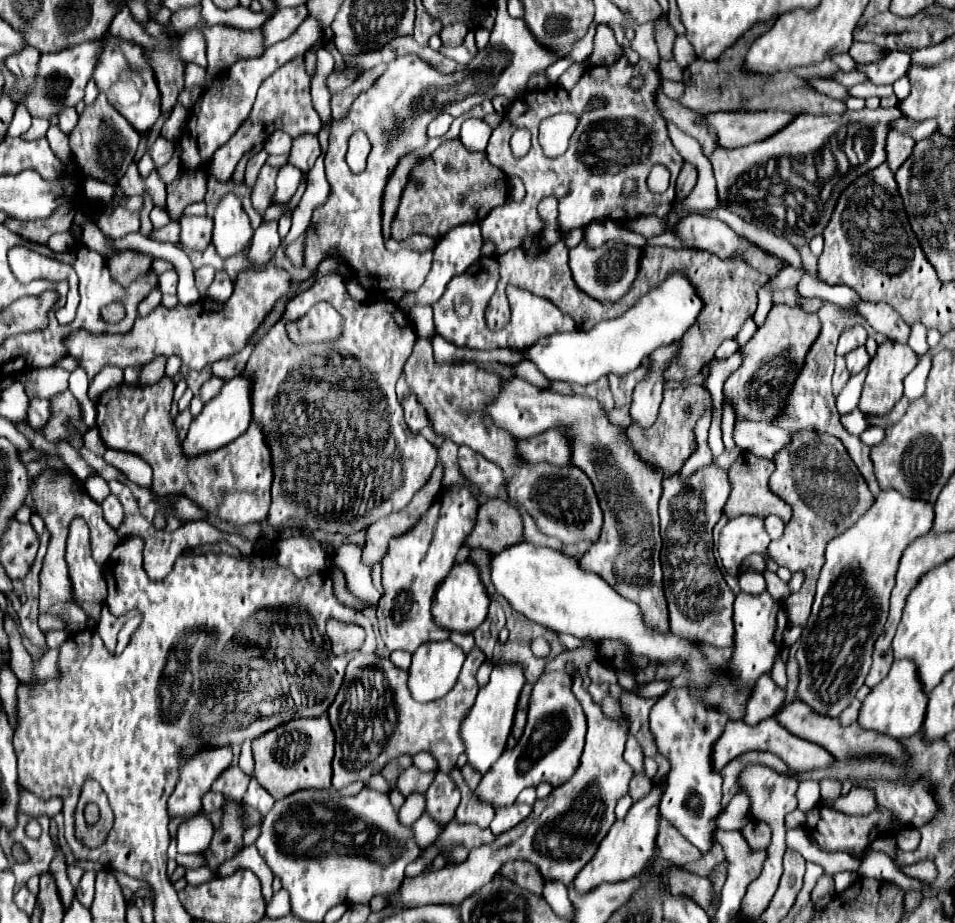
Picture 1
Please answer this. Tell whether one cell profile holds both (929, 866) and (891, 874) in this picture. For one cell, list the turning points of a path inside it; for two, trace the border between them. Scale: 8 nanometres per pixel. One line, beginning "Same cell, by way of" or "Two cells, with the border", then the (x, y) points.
Two cells, with the border (901, 869), (902, 872), (907, 876), (923, 880), (928, 885)

